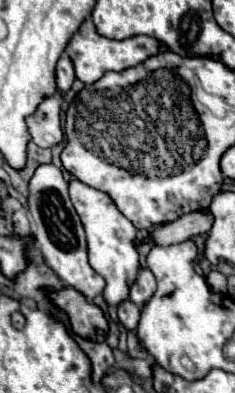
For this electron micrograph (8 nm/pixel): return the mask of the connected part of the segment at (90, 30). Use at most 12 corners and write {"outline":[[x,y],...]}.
{"outline":[[87,19],[67,45],[83,83],[157,55],[147,35],[113,41]]}

